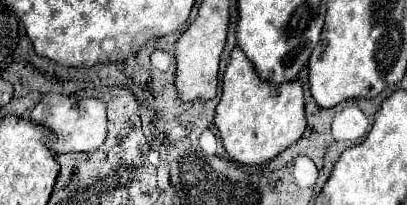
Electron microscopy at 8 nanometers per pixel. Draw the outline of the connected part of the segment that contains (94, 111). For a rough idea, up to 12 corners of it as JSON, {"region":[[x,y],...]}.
{"region":[[45,95],[29,119],[55,153],[95,151],[107,135],[101,99]]}

